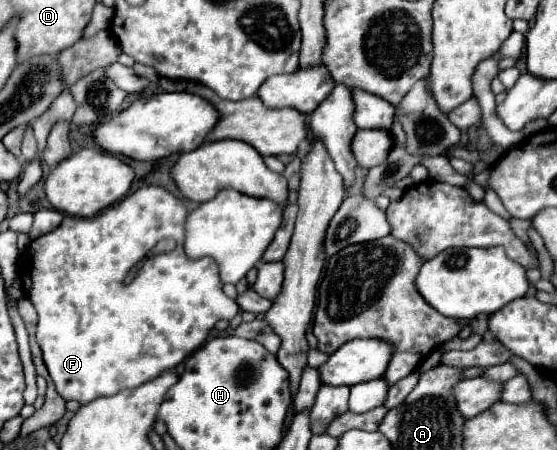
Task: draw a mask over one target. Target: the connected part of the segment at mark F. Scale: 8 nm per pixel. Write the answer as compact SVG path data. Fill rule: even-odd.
M143 186L143 188L139 188L139 190L131 192L131 194L127 194L127 198L123 198L123 200L117 202L115 206L109 206L107 210L103 210L101 214L97 214L95 218L65 216L59 228L55 228L53 232L45 234L45 236L41 236L41 238L37 238L37 240L33 240L33 242L27 246L27 250L23 252L19 276L23 278L21 282L23 282L23 288L25 288L25 292L27 292L27 298L31 300L31 304L35 306L37 314L39 314L37 342L39 342L39 346L41 346L43 360L45 360L45 366L47 366L47 370L49 370L53 382L55 382L55 388L57 388L57 392L59 392L65 400L77 400L77 402L81 402L81 404L87 404L87 402L91 402L91 400L95 400L95 398L111 396L111 394L117 394L117 392L121 392L121 390L125 390L125 388L137 388L137 386L145 384L145 382L157 378L159 374L177 368L177 364L181 364L193 350L197 350L197 348L205 342L209 330L211 330L219 320L223 320L223 318L225 318L225 320L233 320L233 318L237 316L239 306L237 306L235 300L231 300L229 296L225 296L223 284L221 284L221 280L219 280L219 268L217 268L215 260L213 260L213 258L189 260L187 254L185 254L185 250L183 250L183 242L185 242L185 218L187 218L187 214L189 214L189 212L187 212L183 200L175 198L175 196L173 196L171 192L167 192L165 188L161 188L161 186ZM163 238L175 238L175 242L177 242L175 250L171 250L171 252L167 252L167 254L157 254L157 256L145 258L145 256L149 254L149 250L151 250L159 240L163 240ZM143 258L145 258L145 262L143 262L143 266L137 270L135 280L133 280L129 286L125 286L123 280L125 280L129 268L133 268L133 266L135 266L139 260L143 260Z

